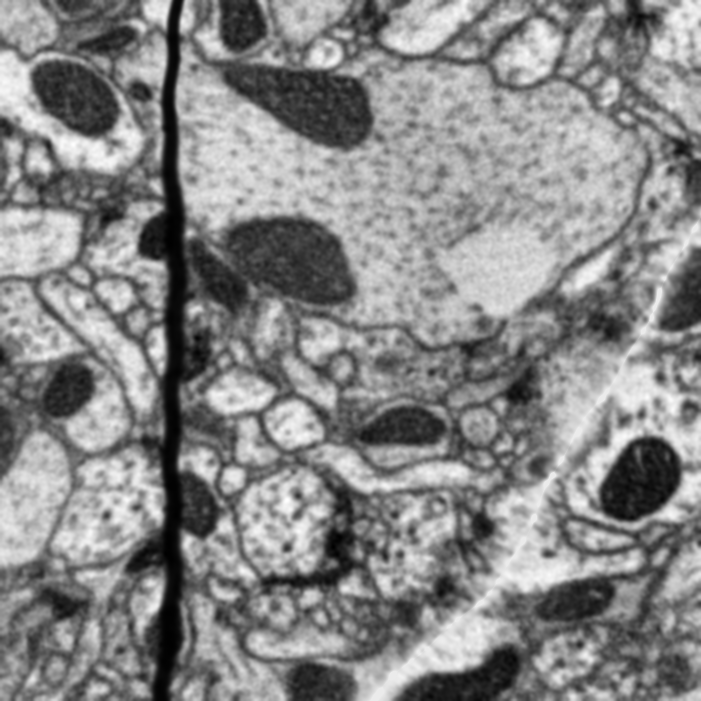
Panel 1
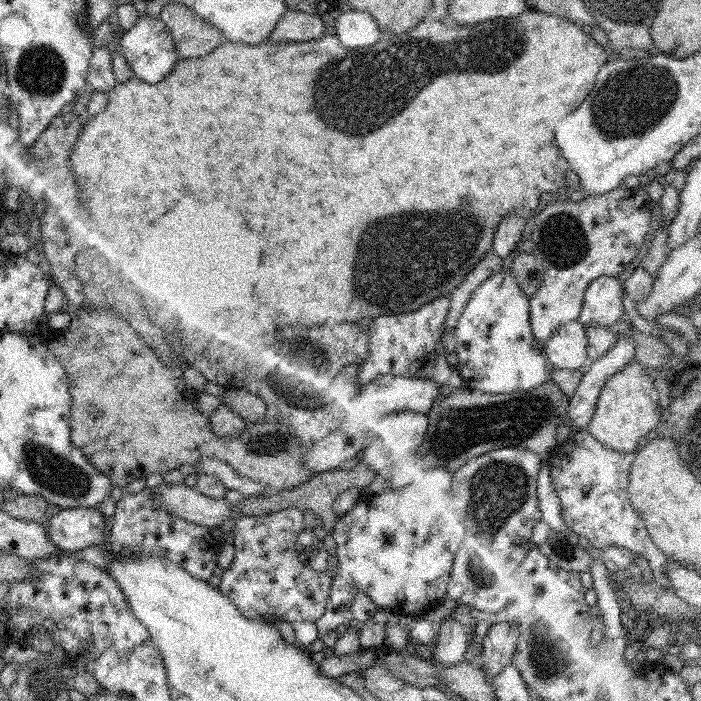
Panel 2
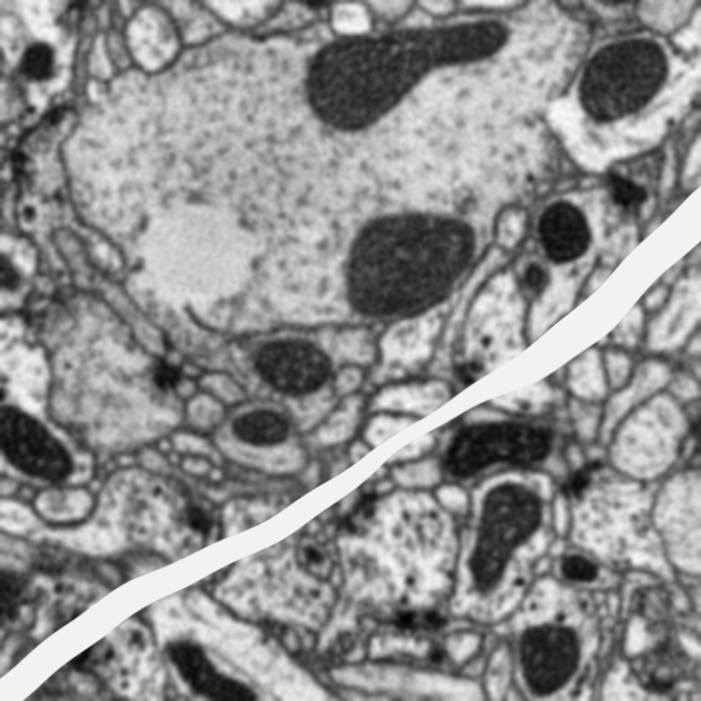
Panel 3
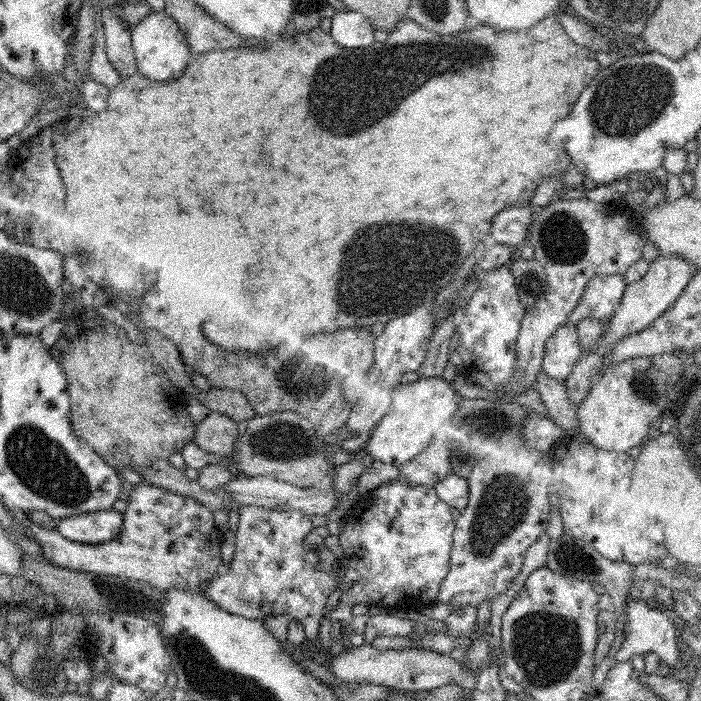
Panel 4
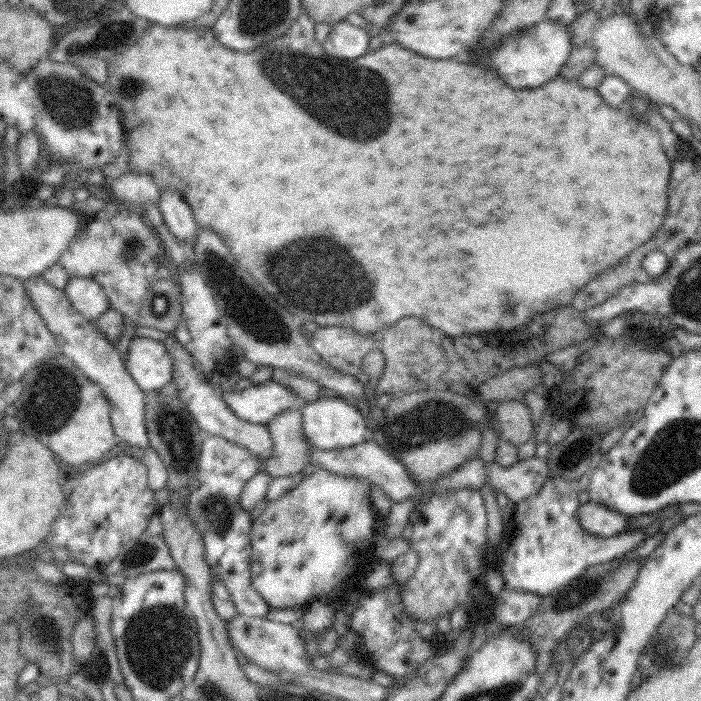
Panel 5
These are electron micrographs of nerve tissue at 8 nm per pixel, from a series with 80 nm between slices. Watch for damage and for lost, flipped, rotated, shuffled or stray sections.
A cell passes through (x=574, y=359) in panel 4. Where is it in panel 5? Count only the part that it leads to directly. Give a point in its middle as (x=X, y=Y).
(x=149, y=363)

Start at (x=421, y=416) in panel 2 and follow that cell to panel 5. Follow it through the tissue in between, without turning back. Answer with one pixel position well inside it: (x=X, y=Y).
(x=329, y=424)

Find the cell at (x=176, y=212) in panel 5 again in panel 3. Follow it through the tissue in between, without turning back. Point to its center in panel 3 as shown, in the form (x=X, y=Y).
(x=511, y=228)

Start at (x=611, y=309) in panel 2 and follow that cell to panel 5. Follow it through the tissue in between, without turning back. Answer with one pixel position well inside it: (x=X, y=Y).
(x=86, y=296)

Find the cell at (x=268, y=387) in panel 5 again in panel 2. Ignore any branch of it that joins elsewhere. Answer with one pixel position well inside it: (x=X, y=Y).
(x=389, y=393)

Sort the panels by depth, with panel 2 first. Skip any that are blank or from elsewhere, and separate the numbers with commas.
2, 3, 4, 1, 5

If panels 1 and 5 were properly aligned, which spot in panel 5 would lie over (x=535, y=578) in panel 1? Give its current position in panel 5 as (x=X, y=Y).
(x=554, y=569)

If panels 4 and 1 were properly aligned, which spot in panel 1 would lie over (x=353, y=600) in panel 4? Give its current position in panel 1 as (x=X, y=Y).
(x=341, y=578)

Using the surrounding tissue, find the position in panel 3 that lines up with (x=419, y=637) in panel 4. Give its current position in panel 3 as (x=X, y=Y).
(x=426, y=655)

